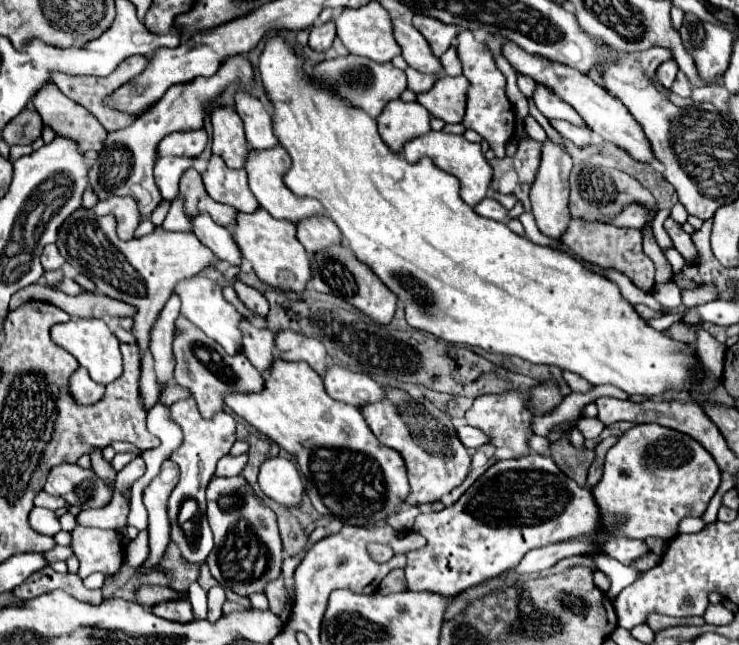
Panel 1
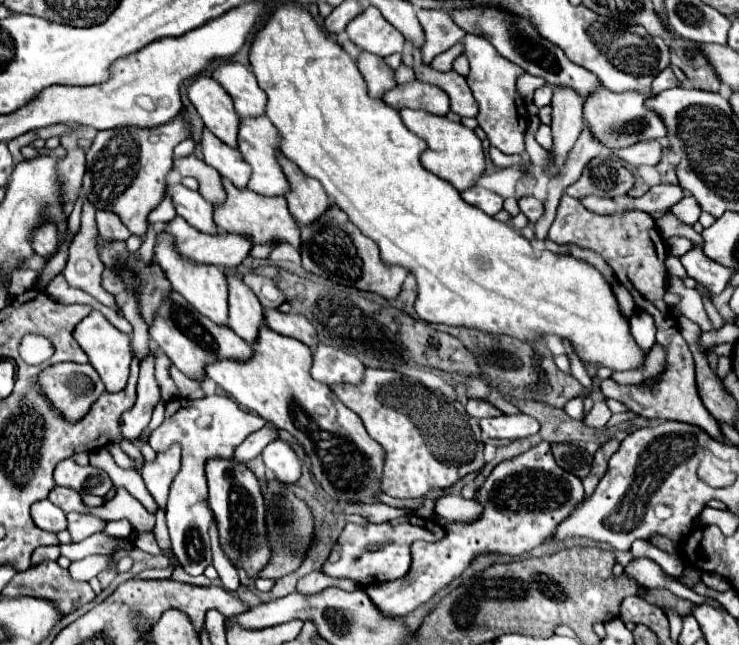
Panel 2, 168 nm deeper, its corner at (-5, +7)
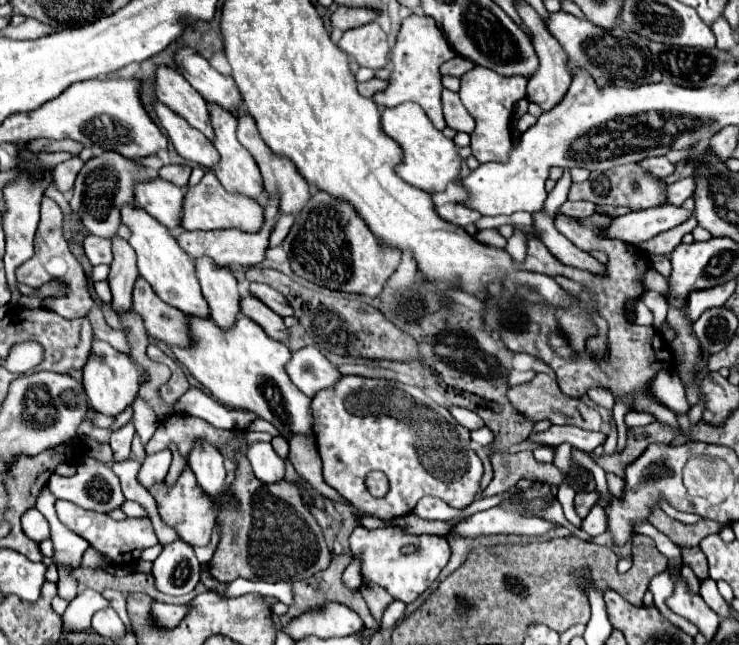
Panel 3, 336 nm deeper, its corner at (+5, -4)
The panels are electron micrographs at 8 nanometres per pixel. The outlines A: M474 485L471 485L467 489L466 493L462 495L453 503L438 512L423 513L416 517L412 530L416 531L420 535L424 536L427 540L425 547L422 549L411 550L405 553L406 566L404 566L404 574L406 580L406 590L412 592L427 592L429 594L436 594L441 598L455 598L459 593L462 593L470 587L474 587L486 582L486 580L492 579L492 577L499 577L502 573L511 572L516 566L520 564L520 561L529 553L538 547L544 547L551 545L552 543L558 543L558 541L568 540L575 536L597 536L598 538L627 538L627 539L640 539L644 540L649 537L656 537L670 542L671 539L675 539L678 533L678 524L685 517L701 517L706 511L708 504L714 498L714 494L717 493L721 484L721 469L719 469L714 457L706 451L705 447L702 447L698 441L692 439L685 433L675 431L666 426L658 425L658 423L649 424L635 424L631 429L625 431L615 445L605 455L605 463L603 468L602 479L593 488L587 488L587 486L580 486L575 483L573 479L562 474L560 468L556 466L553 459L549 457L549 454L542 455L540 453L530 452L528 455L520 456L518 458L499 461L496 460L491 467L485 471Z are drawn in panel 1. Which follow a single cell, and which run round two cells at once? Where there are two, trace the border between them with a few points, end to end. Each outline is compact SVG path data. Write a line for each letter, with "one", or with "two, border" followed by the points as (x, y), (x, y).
A: two, border (591, 488), (591, 497), (597, 507), (598, 525), (603, 534)

